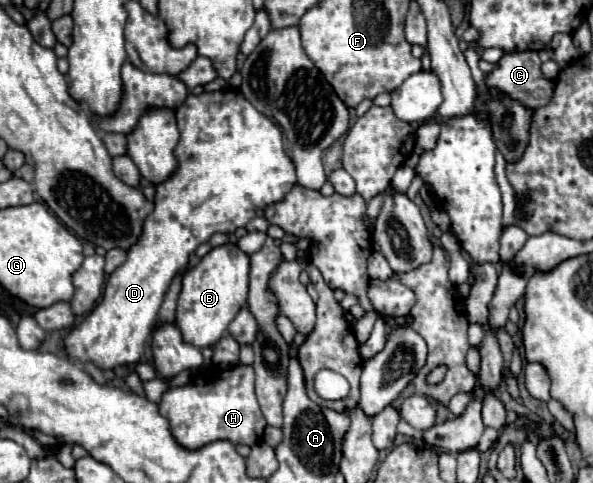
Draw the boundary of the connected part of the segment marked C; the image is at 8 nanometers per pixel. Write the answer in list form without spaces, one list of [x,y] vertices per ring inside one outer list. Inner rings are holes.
[[[538,52],[504,54],[496,68],[486,74],[486,84],[500,88],[526,108],[540,108],[550,102],[554,82],[542,78]]]

